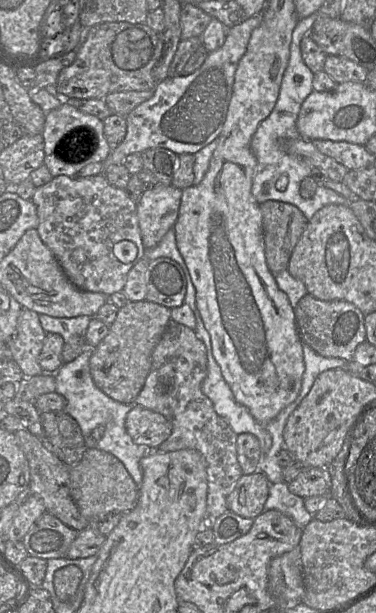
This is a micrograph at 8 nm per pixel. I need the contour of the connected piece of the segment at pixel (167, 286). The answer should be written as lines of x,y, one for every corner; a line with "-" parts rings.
160,257
149,261
146,300
168,308
183,305
186,278
182,267
173,259

